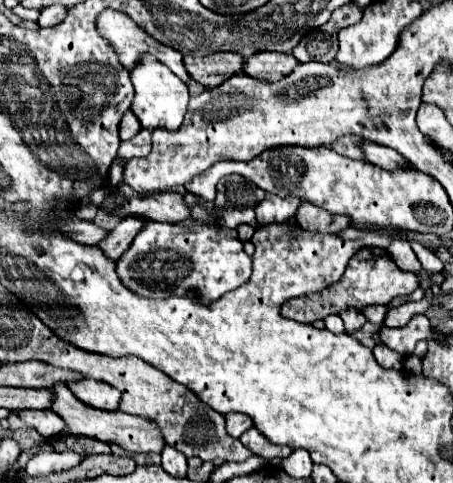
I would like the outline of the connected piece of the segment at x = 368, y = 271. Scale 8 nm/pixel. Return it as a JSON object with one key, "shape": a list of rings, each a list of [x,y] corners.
{"shape":[[[364,247],[354,255],[342,275],[342,279],[320,293],[310,293],[304,297],[294,297],[282,305],[282,317],[298,321],[298,323],[314,323],[332,313],[340,313],[344,309],[364,309],[368,305],[386,305],[398,295],[410,295],[418,289],[418,279],[412,273],[404,273],[390,259],[386,249],[380,247]]]}

